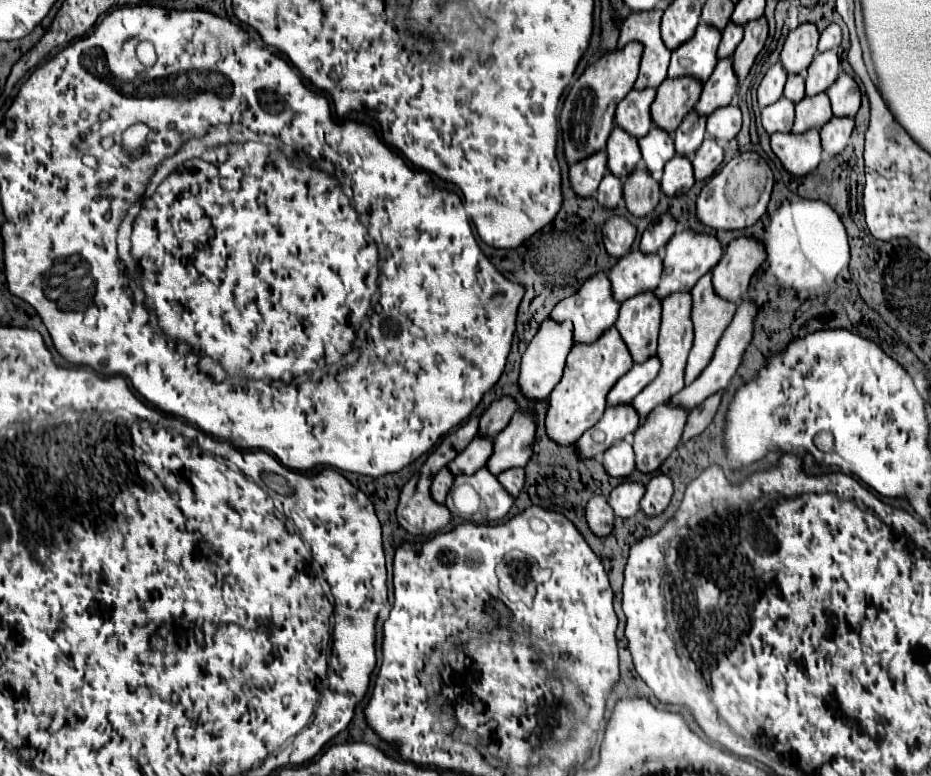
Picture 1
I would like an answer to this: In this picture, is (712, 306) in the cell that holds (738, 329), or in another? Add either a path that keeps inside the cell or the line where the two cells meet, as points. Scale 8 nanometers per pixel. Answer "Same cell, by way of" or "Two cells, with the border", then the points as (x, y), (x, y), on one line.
Two cells, with the border (685, 386), (691, 385), (710, 364), (724, 331), (726, 331), (734, 318), (737, 304)

